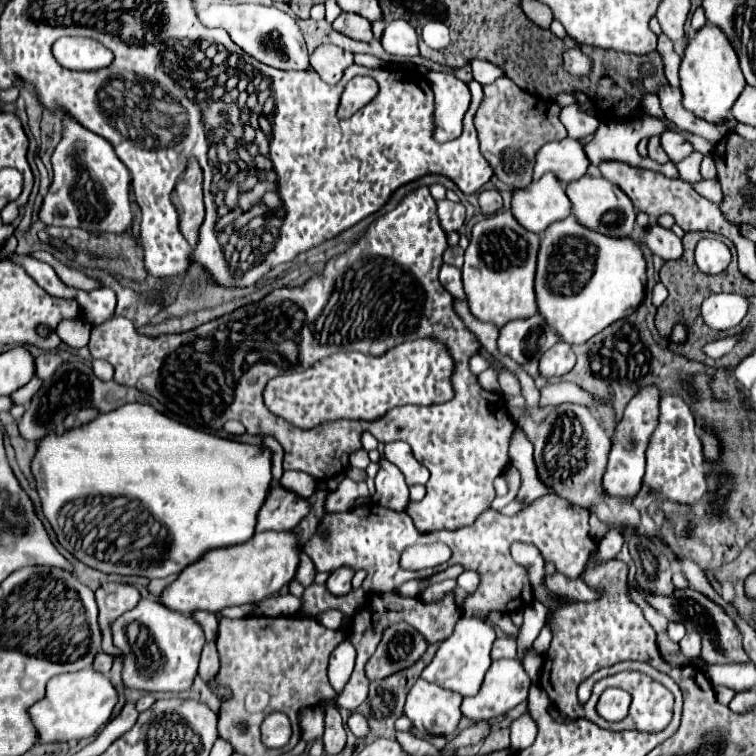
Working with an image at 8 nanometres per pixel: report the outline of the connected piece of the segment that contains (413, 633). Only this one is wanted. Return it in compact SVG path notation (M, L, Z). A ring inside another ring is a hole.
M407 622L387 626L375 654L369 658L365 666L367 678L379 680L385 678L387 674L405 670L423 656L427 646L429 644L423 638L423 634L417 628L409 626Z

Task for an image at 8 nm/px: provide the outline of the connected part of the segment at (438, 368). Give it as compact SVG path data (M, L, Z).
M415 340L387 350L383 356L363 356L359 352L335 354L315 362L299 374L275 376L265 392L267 408L299 428L313 428L323 420L363 418L377 420L387 410L403 404L435 404L453 398L449 376L453 360L445 346L435 340Z

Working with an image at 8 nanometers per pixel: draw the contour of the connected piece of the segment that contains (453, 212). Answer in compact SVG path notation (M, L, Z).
M447 198L437 202L437 214L439 214L443 230L447 230L447 232L459 232L465 222L465 206L455 204Z

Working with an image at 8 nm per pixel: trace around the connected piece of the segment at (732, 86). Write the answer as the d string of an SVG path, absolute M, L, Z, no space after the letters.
M705 24L689 38L681 58L679 78L681 78L683 106L709 122L727 120L733 102L739 98L741 90L747 84L731 42L723 34L723 30L719 30L713 24Z

